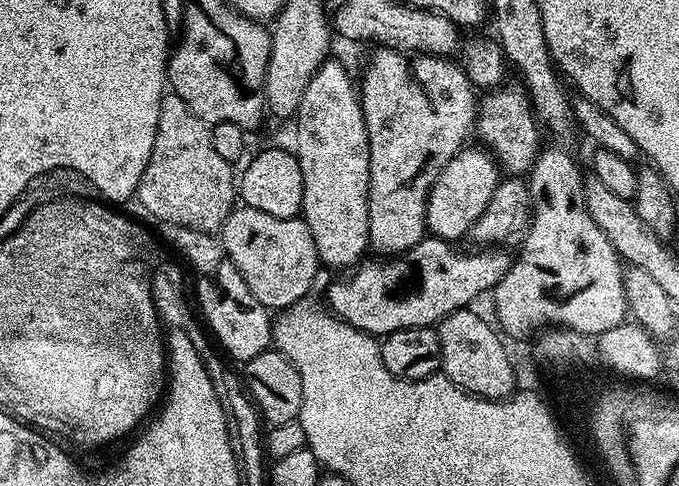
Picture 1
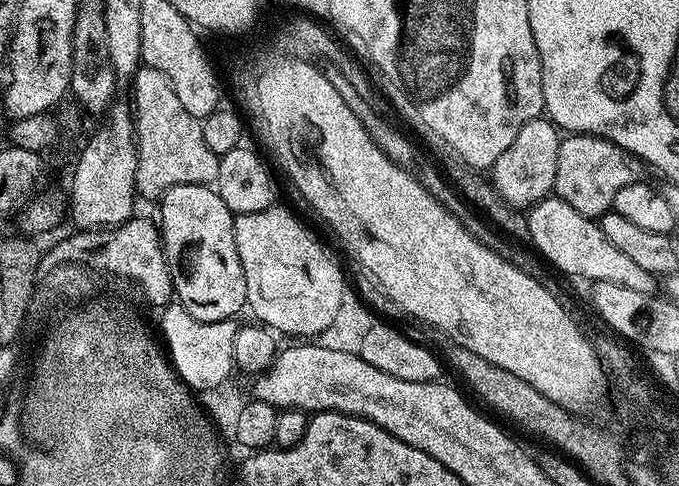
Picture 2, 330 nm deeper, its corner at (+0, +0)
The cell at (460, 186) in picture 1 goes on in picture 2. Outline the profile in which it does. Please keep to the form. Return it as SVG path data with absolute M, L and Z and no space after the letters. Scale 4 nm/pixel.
M537 118L526 122L522 130L518 130L518 138L494 162L490 170L492 185L498 194L512 207L527 210L539 200L553 195L556 183L554 174L558 170L558 150L562 136L555 124L547 118Z

